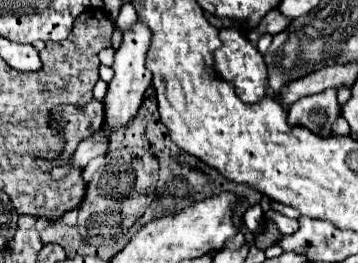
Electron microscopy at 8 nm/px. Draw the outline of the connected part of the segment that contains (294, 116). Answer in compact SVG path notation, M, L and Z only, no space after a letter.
M327 89L319 95L299 99L289 107L289 125L301 125L309 131L331 137L331 125L337 121L341 109L337 103L337 89Z

